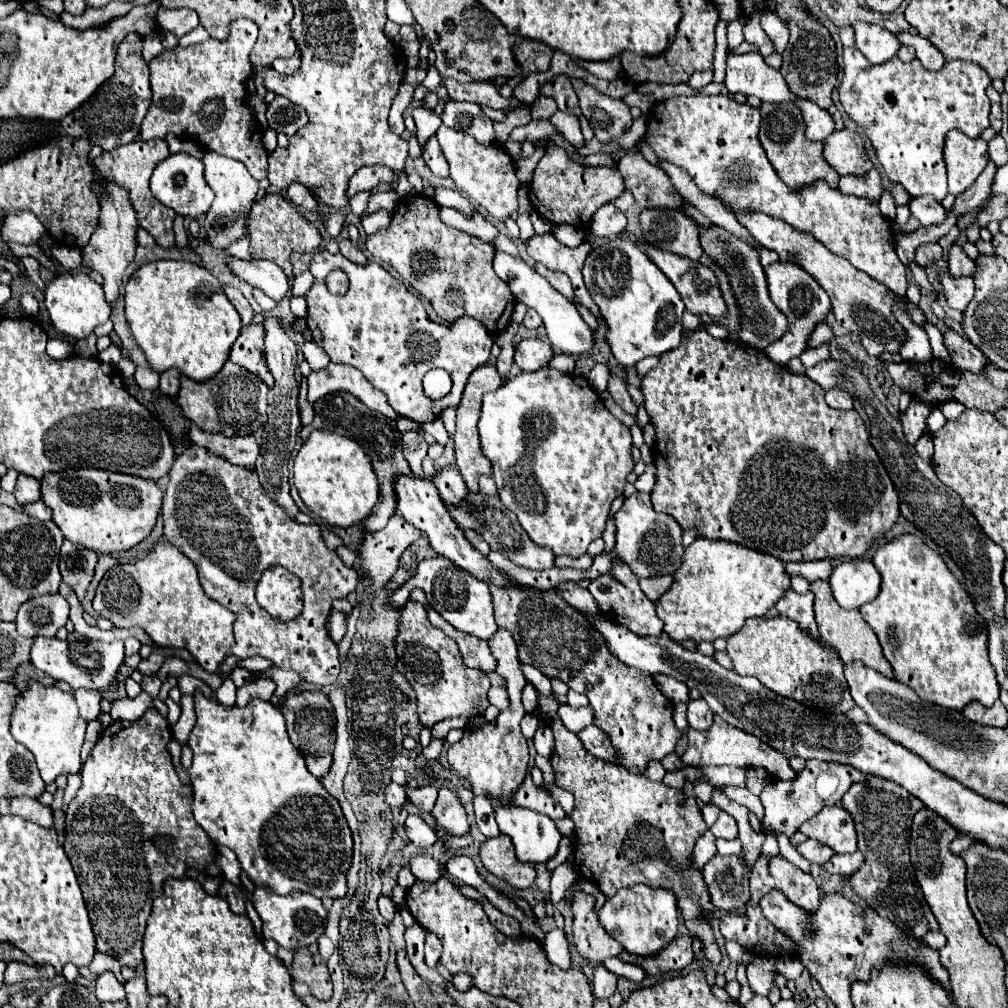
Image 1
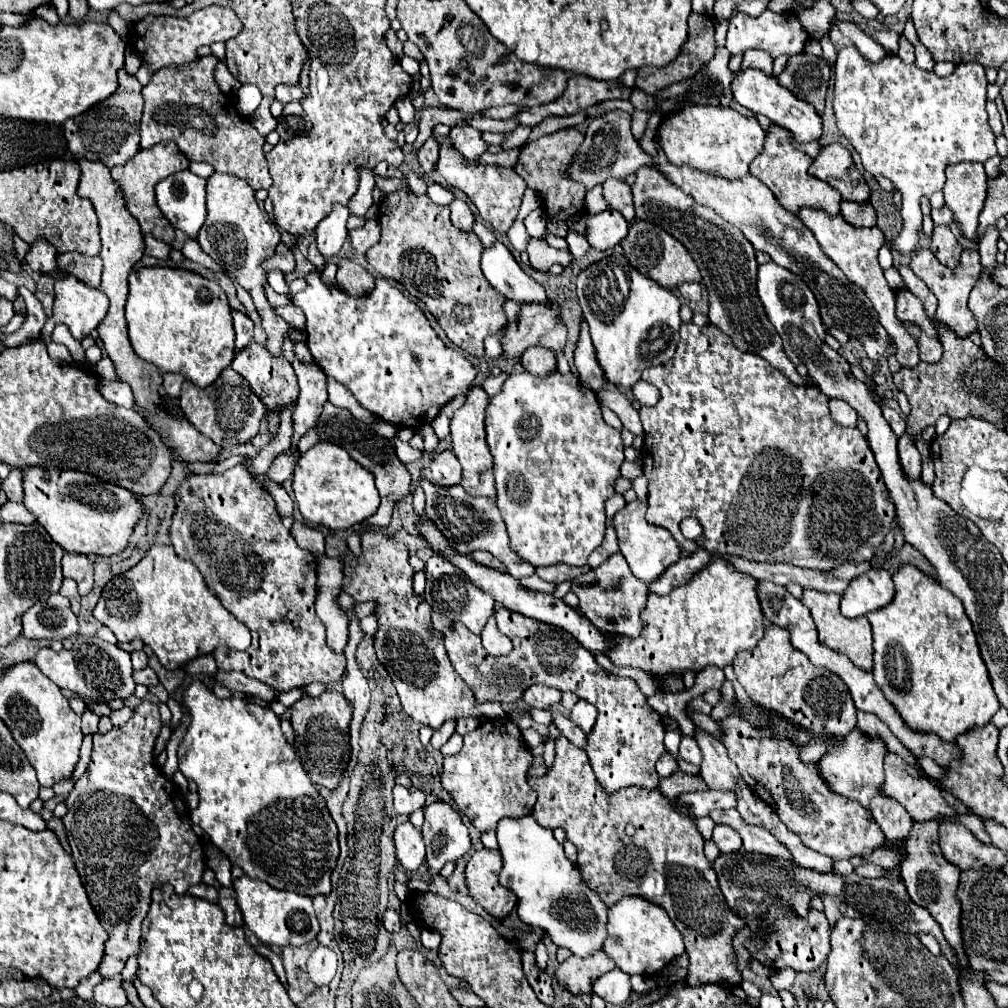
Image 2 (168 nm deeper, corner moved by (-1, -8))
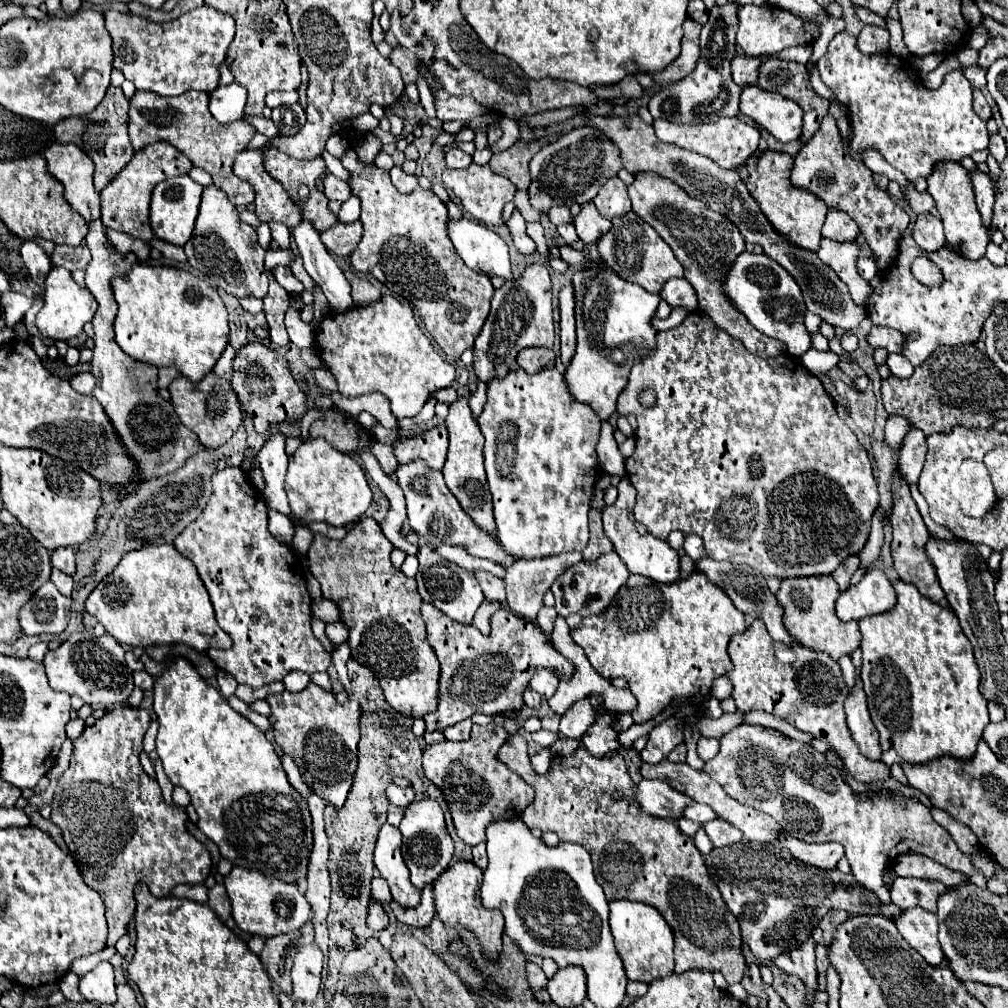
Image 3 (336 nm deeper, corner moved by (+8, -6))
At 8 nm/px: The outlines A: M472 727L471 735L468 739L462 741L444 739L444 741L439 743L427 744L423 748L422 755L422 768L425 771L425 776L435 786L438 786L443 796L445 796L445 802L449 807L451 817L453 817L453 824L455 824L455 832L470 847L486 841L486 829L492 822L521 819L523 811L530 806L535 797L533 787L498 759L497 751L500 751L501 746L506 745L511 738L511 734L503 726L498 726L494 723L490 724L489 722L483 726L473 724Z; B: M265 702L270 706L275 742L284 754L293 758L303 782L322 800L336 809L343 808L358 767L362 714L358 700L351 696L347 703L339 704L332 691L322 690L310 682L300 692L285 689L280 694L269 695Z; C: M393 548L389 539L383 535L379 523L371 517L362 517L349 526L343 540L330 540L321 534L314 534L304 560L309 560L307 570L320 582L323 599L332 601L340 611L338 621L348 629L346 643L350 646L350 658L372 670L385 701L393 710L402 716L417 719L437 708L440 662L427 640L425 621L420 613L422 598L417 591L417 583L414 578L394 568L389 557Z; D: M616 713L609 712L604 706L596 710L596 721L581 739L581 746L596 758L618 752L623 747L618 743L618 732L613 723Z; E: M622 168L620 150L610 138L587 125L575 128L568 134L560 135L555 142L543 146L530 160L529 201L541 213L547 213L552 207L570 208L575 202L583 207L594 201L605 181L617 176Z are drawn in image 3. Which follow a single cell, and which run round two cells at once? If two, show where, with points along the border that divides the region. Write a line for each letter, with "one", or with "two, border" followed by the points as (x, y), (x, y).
A: one
B: one
C: one
D: one
E: one

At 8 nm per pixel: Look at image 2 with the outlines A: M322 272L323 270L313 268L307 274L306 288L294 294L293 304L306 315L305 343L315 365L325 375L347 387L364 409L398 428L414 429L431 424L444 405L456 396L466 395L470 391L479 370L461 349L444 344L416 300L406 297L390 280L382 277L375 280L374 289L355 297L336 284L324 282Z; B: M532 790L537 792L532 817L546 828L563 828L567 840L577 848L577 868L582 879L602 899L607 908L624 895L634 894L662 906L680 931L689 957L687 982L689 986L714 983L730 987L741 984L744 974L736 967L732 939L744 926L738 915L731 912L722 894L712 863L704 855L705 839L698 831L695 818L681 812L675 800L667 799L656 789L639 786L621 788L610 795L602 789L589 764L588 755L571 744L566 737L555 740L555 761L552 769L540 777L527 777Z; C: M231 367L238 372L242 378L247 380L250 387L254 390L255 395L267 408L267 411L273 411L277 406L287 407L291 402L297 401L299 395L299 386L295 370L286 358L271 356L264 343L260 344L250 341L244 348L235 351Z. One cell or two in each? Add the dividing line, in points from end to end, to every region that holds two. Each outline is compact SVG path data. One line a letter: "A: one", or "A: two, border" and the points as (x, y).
A: one
B: one
C: one

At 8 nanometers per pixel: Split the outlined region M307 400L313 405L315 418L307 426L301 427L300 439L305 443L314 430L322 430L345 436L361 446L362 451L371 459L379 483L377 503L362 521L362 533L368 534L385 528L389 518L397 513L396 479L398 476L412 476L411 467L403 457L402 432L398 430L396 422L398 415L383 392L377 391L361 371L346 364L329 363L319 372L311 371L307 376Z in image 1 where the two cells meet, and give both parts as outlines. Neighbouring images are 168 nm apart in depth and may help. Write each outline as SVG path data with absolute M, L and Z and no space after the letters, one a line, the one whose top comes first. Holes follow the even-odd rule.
M329 363L319 372L311 371L307 376L307 400L310 404L313 405L331 392L349 392L365 404L369 411L380 413L388 419L398 419L385 394L377 391L355 367Z
M331 392L313 404L315 418L310 424L301 427L300 439L305 443L314 430L335 432L345 436L361 446L362 451L371 459L372 468L379 483L379 496L375 507L362 521L362 533L376 532L387 526L389 518L396 514L397 494L395 484L398 476L412 476L411 467L403 457L401 447L402 432L398 430L396 420L388 419L380 413L366 408L356 396L349 392Z

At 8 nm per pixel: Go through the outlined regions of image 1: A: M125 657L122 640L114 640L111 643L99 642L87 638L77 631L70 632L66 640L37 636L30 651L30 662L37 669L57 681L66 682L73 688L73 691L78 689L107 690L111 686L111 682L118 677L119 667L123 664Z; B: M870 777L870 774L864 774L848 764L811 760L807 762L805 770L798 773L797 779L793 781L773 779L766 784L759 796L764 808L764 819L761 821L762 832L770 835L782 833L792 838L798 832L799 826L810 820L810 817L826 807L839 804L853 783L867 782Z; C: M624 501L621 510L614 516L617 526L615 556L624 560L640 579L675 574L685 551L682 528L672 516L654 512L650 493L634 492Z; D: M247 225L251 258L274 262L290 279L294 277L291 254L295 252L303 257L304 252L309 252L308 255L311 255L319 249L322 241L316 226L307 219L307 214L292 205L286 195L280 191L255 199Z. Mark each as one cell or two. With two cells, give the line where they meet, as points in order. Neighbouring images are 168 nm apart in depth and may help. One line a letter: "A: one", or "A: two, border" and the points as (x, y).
A: one
B: one
C: one
D: one

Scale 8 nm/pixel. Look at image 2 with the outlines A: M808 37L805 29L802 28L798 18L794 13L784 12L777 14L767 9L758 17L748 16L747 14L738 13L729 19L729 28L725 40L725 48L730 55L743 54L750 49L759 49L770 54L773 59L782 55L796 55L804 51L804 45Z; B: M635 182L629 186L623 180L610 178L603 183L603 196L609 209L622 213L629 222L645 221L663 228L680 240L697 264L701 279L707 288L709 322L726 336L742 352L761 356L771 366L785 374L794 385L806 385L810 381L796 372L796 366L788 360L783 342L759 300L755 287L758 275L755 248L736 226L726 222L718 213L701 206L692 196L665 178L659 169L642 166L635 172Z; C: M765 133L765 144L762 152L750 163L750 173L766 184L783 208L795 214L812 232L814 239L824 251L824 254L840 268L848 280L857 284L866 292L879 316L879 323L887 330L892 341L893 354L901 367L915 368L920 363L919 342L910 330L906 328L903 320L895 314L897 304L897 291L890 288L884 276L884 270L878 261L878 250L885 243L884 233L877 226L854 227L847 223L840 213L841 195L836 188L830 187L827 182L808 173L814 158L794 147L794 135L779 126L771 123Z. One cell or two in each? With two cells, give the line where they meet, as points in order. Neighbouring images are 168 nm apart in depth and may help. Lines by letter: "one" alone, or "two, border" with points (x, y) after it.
A: one
B: two, border (631, 186), (632, 203), (634, 220)
C: two, border (839, 213), (830, 214), (821, 208), (803, 206), (795, 214)

